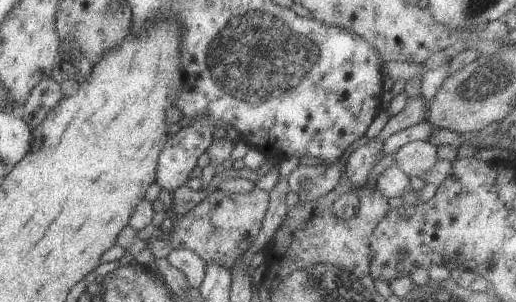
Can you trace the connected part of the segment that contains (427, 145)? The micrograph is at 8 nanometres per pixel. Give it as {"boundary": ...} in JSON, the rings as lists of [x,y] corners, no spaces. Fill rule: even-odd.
{"boundary":[[[409,142],[400,147],[395,155],[395,165],[399,166],[408,176],[422,176],[437,163],[437,146],[431,142]]]}

